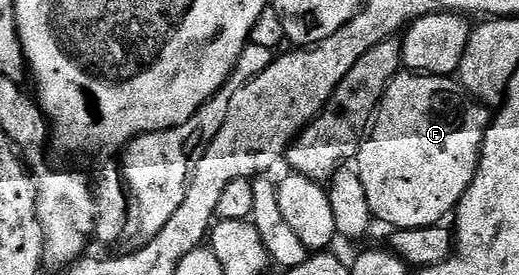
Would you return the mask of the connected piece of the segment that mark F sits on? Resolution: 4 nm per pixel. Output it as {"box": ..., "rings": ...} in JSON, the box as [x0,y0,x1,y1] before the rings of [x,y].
{"box":[355,71,491,230],"rings":[[[402,71],[393,78],[385,89],[385,94],[381,97],[381,104],[375,114],[375,120],[368,130],[367,136],[362,140],[361,149],[355,158],[355,164],[359,175],[363,179],[363,187],[367,191],[367,203],[371,203],[371,211],[378,222],[385,225],[393,225],[394,230],[398,229],[422,229],[432,225],[442,224],[445,216],[452,214],[461,196],[467,191],[467,187],[473,182],[473,177],[477,174],[477,164],[481,158],[481,144],[485,138],[486,131],[489,130],[491,113],[486,106],[476,102],[452,76],[435,77],[432,73],[415,73],[412,71]]]}

